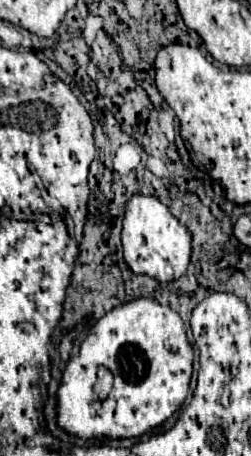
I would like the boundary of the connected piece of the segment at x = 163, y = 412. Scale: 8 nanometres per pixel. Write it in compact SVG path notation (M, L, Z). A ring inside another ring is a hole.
M135 299L123 303L111 309L93 325L93 329L81 343L79 353L67 361L61 385L57 389L57 425L69 435L81 439L139 437L145 431L161 425L182 407L183 399L189 391L192 373L193 347L187 341L181 317L171 307L163 307L153 299ZM99 367L107 367L115 377L115 385L105 399L99 399L99 395L95 393L95 379Z

